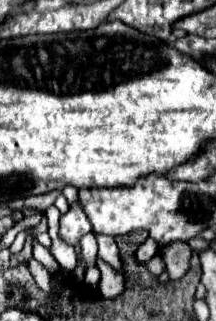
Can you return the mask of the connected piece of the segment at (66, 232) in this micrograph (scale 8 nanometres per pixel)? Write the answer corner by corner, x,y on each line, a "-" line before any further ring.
72,204
70,210
60,218
60,238
68,244
68,246
76,246
80,242
80,238
84,234
88,234
92,230
86,214
82,214
80,204

